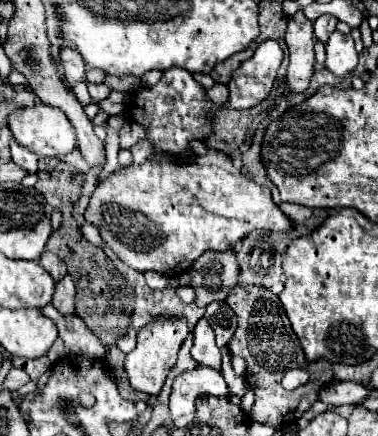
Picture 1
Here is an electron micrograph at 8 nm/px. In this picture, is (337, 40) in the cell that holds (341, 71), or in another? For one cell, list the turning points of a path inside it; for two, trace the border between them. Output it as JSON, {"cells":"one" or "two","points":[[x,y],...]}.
{"cells":"one","points":[[343,66]]}

